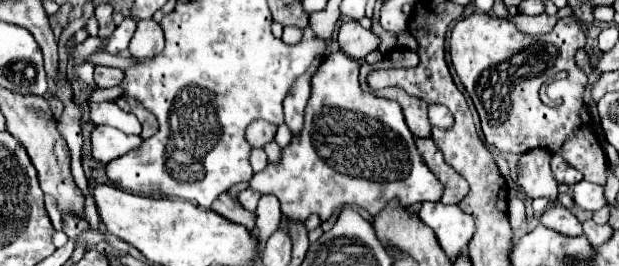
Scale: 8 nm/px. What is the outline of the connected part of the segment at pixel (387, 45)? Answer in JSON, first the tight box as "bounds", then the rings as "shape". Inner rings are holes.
{"bounds":[373,23,397,53],"shape":[[[379,23],[373,25],[373,33],[381,39],[381,45],[379,45],[379,51],[381,51],[381,53],[387,53],[389,49],[397,47],[397,39],[395,39],[391,33],[387,33]]]}

